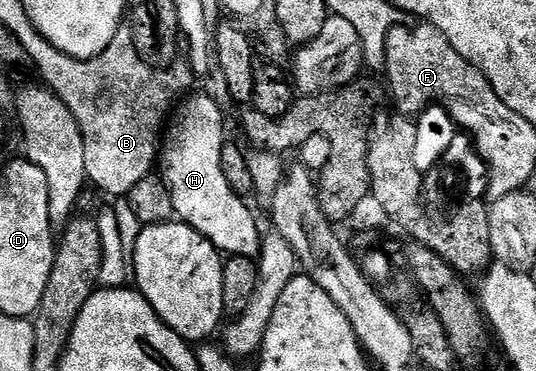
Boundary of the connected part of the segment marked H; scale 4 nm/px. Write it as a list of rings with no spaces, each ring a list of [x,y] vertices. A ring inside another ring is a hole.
[[[193,93],[185,97],[175,109],[165,131],[158,156],[160,177],[170,190],[174,202],[175,215],[185,225],[194,228],[204,238],[214,244],[223,255],[239,258],[257,259],[262,251],[262,230],[248,208],[249,203],[237,196],[229,188],[226,176],[222,173],[221,152],[226,141],[224,135],[223,107],[213,100],[210,94]]]

